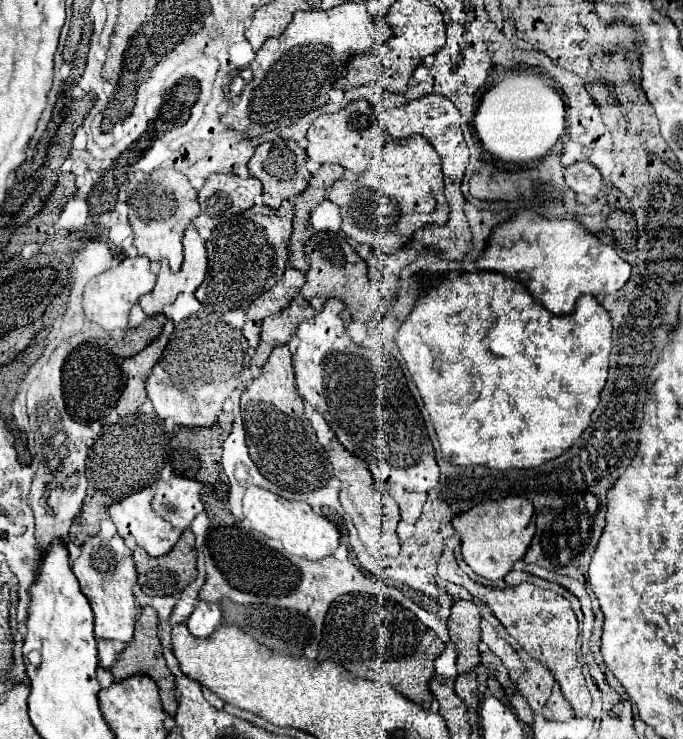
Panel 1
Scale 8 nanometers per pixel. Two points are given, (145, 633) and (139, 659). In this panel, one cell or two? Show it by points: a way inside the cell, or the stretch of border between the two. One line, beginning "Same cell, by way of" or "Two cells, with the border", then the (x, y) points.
Same cell, by way of (139, 646)

